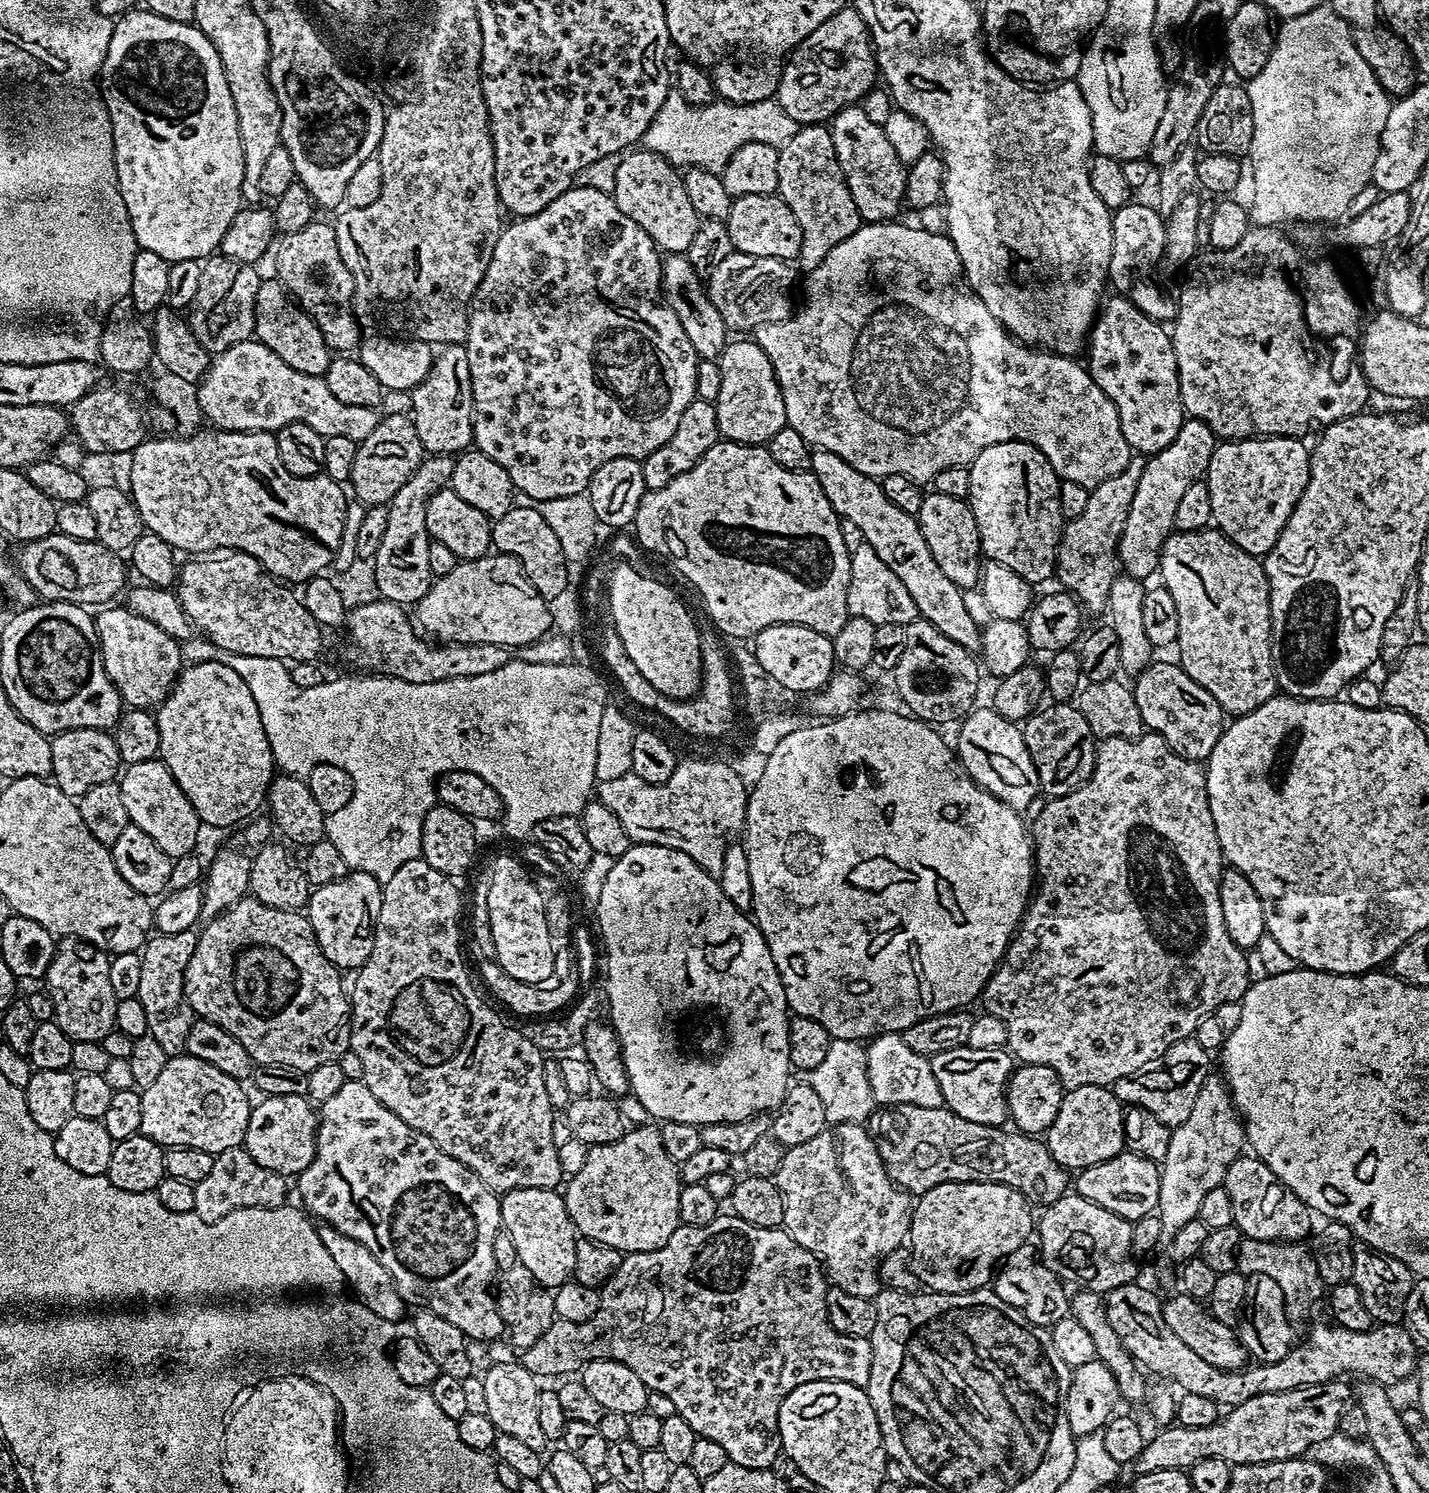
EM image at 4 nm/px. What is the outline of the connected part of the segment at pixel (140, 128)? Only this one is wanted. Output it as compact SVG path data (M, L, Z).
M133 10L125 12L113 23L110 46L106 50L106 58L100 67L98 77L100 99L104 101L104 111L108 114L108 127L114 142L114 162L118 174L118 186L122 194L122 202L126 202L126 214L130 218L132 233L137 245L146 250L154 250L158 258L169 262L183 260L203 261L217 251L230 222L234 222L234 214L238 214L242 207L240 187L244 177L244 163L242 162L242 138L238 134L238 114L234 110L234 98L230 98L230 86L226 82L226 74L222 62L218 58L218 50L202 34L202 30L195 23L183 24L170 22L170 18L162 18L158 14L147 10Z

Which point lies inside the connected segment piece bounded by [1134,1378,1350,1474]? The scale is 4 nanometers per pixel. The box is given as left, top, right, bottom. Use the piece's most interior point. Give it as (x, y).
(1282, 1426)

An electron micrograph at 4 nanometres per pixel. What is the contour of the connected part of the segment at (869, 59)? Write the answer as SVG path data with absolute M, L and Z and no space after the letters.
M845 6L826 18L826 22L818 26L818 30L811 32L788 53L780 70L780 81L776 86L774 99L782 106L782 110L786 110L786 114L790 114L790 118L796 120L797 125L824 124L831 121L838 110L855 105L859 101L856 99L863 92L871 90L875 80L878 80L876 53L872 46L872 37L868 34L868 24L856 13L855 8Z

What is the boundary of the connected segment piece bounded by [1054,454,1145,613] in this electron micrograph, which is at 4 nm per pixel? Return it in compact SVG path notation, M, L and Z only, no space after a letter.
M1133 455L1125 472L1119 472L1114 478L1106 478L1106 482L1097 484L1091 489L1086 498L1086 507L1078 518L1067 521L1060 534L1060 545L1056 551L1055 579L1060 579L1059 587L1065 592L1072 593L1080 601L1083 611L1103 613L1108 606L1108 595L1114 578L1118 575L1118 549L1120 535L1126 526L1126 514L1130 510L1130 502L1134 502L1134 490L1138 490L1138 478L1142 478L1145 457Z

